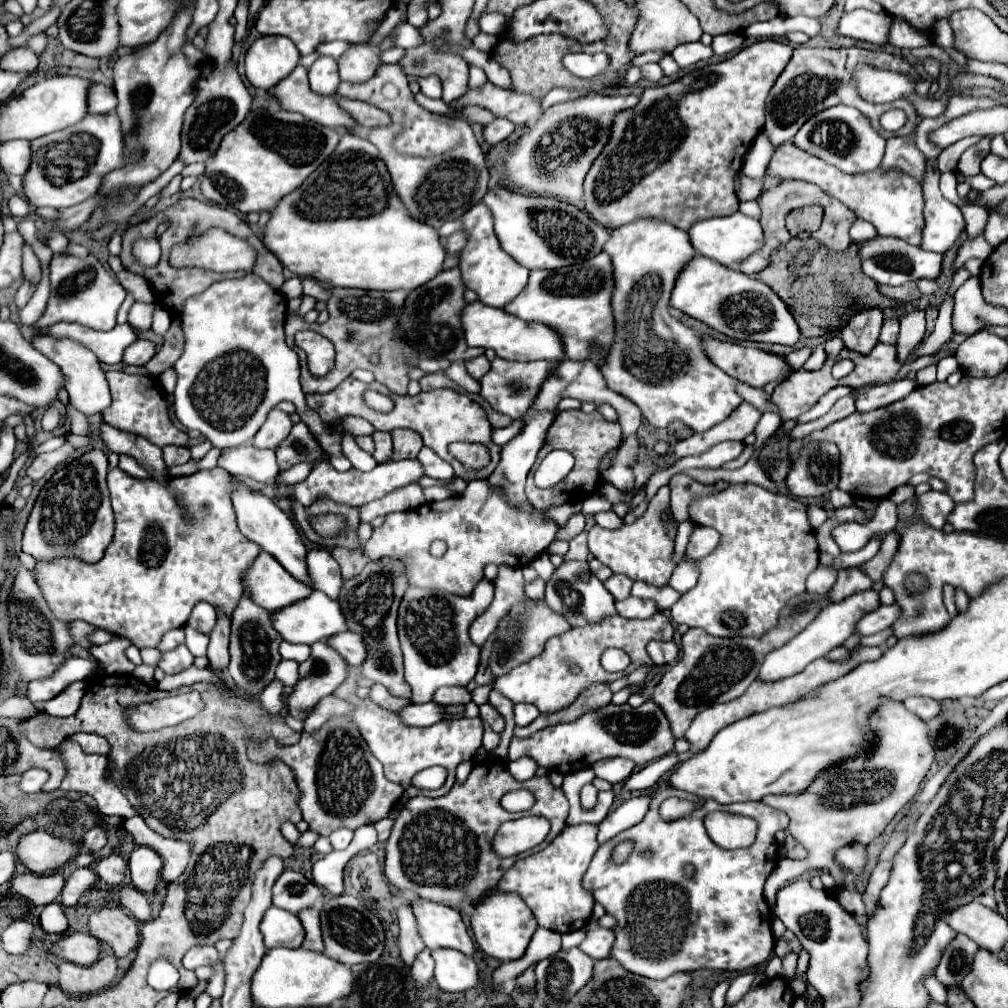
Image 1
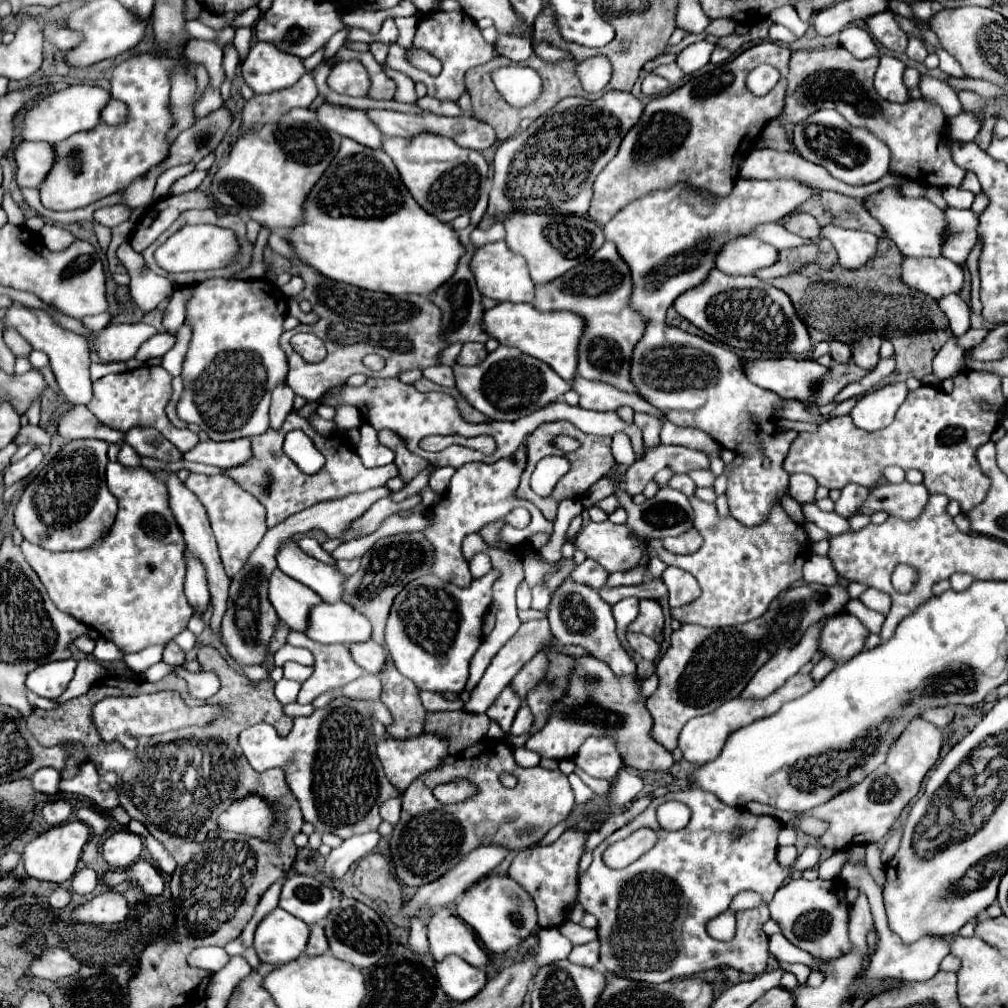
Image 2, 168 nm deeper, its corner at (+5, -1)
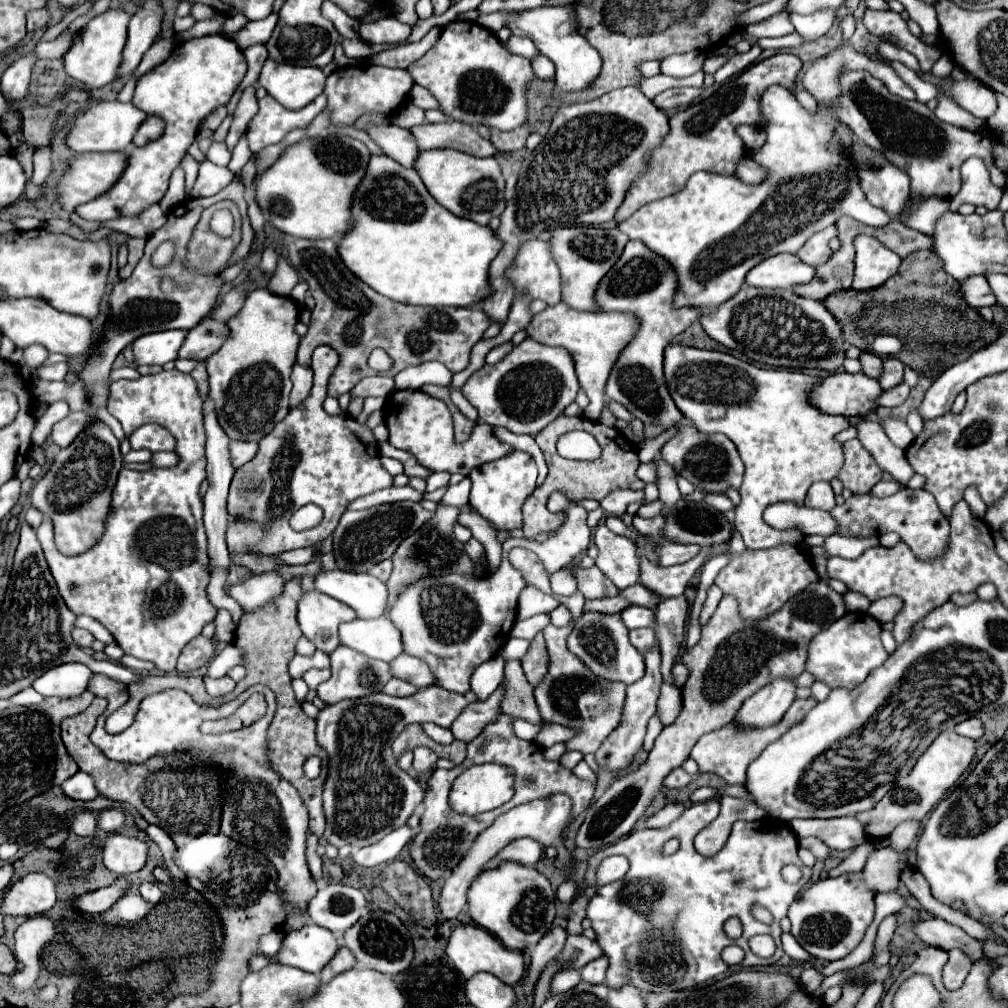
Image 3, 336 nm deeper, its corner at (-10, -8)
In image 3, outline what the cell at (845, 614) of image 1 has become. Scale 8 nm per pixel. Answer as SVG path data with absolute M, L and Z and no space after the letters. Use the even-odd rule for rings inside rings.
M772 680L760 692L750 696L736 714L736 720L750 728L770 726L786 714L796 698L794 680Z

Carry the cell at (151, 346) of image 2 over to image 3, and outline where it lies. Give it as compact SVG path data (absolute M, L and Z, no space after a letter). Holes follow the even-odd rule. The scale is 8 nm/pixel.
M204 318L200 324L196 324L196 328L188 330L186 340L180 346L178 358L206 360L222 346L222 342L226 340L226 334L228 334L228 328L224 322Z

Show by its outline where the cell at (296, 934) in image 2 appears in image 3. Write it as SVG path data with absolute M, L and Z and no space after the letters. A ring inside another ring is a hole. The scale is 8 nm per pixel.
M308 922L304 924L304 928L286 934L282 948L276 956L272 958L255 956L248 962L248 968L250 972L256 972L268 966L270 962L278 962L316 974L330 962L336 950L338 950L338 940L334 938L334 934L328 932L326 928Z

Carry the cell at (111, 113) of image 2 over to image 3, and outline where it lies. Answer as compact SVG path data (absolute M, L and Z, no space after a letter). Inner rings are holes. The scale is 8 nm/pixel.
M146 116L144 124L140 124L140 128L136 130L136 136L134 136L132 144L134 144L134 146L144 146L146 142L158 138L158 136L162 134L162 130L164 130L164 122L162 122L160 118L156 118L156 116Z

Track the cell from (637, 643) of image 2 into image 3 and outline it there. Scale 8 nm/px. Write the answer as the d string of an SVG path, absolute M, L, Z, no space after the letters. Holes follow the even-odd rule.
M638 628L638 630L630 630L630 642L634 648L638 648L640 652L646 652L648 648L652 648L656 644L654 638L654 630L652 628Z

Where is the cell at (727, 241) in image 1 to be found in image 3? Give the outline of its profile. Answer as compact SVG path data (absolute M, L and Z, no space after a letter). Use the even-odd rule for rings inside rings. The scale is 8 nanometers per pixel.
M776 254L756 264L756 268L746 274L744 282L758 288L792 288L812 278L814 268L804 264L796 254Z

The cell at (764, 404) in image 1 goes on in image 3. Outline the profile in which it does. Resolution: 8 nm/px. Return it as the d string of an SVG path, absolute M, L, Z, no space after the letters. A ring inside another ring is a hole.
M860 418L860 422L856 422L852 426L858 430L858 440L866 446L866 450L872 454L876 464L886 474L890 474L902 486L914 476L914 468L908 464L904 452L900 452L900 448L892 446L892 442L888 440L888 436L884 434L884 430L878 422Z

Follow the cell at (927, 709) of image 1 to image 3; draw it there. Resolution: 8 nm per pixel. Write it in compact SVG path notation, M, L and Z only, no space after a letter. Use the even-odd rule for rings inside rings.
M968 718L960 724L956 724L954 728L960 736L966 736L966 738L972 738L972 740L978 740L982 734L984 734L984 728L982 728L982 722L978 718Z

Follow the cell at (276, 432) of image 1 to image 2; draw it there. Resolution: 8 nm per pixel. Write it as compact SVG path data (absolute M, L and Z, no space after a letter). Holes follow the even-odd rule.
M279 383L273 389L273 401L271 401L271 411L269 411L273 429L277 429L277 425L283 425L285 417L293 409L293 399L295 399L295 393L287 383Z

